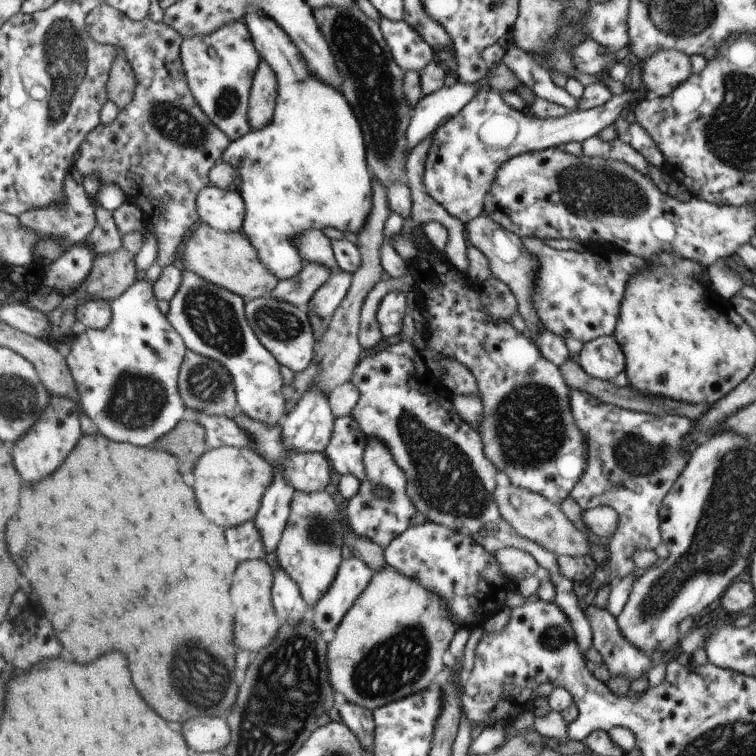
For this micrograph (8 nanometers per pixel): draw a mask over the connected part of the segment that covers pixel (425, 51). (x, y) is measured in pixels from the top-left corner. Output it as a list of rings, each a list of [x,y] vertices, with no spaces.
[[[382,17],[380,31],[392,52],[392,59],[404,73],[422,71],[434,61],[434,50],[406,22]]]

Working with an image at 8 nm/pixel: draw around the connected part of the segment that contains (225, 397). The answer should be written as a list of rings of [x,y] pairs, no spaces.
[[[187,350],[183,362],[184,376],[179,376],[180,388],[184,388],[183,406],[197,412],[206,412],[210,416],[226,416],[234,419],[234,414],[238,411],[237,399],[232,378],[226,372],[226,368],[216,360],[200,356],[190,350]]]

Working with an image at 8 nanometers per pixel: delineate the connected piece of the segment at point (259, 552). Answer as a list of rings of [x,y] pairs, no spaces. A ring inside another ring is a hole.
[[[253,520],[226,529],[226,540],[228,540],[228,548],[232,556],[236,556],[238,562],[269,557],[264,550],[262,536],[256,529]]]

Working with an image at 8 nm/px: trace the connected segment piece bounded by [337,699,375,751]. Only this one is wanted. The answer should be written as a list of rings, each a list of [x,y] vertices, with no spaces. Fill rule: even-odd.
[[[338,699],[337,708],[343,724],[350,728],[364,749],[372,751],[375,728],[373,712],[341,699]]]

